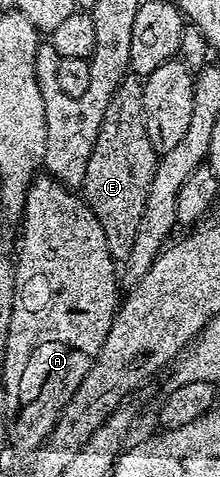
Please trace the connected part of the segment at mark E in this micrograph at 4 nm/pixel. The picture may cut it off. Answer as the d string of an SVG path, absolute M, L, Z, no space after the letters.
M128 76L118 84L110 104L106 104L106 116L102 116L102 128L94 140L94 152L90 152L90 164L86 164L86 176L82 197L98 216L102 232L106 232L106 248L114 260L127 260L134 248L134 236L138 236L138 224L146 208L146 196L150 184L154 184L154 172L158 155L146 136L146 120L142 112L144 83L139 77Z

